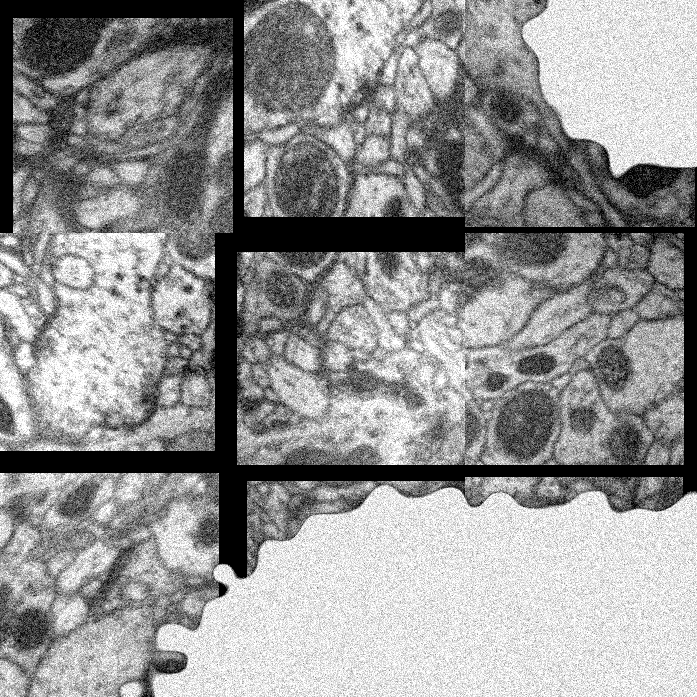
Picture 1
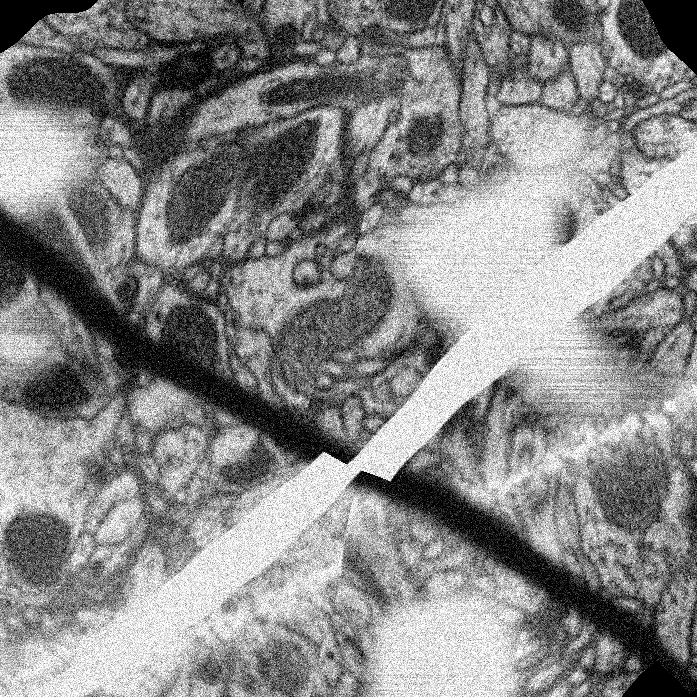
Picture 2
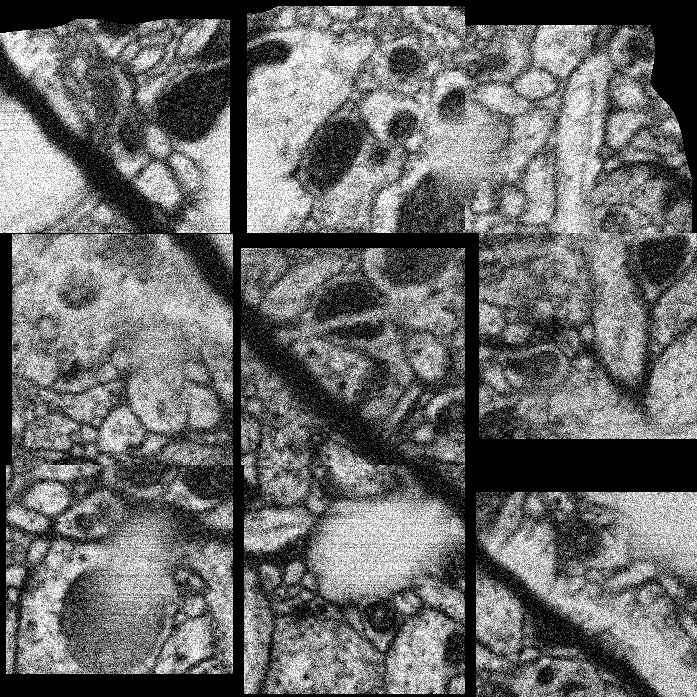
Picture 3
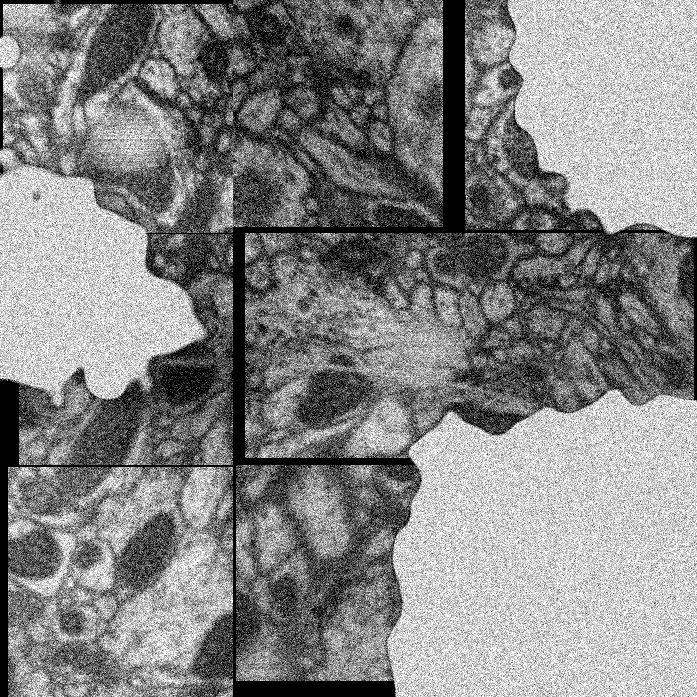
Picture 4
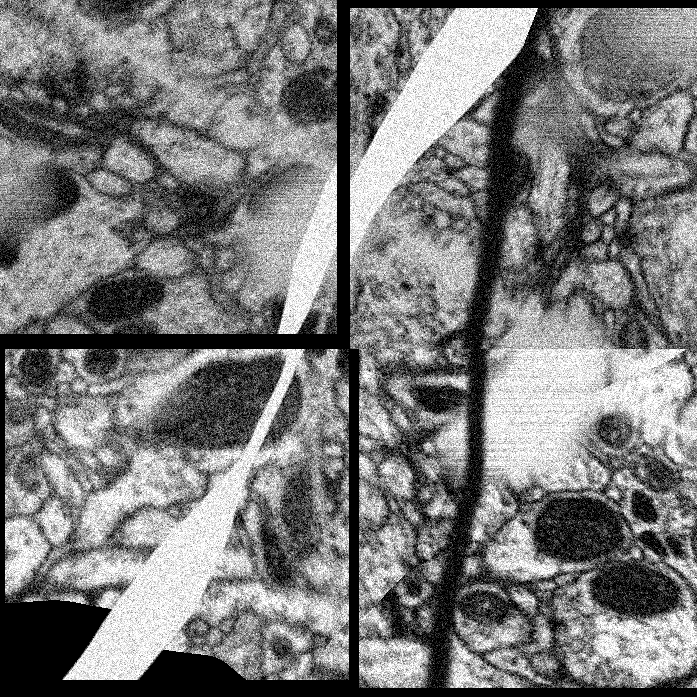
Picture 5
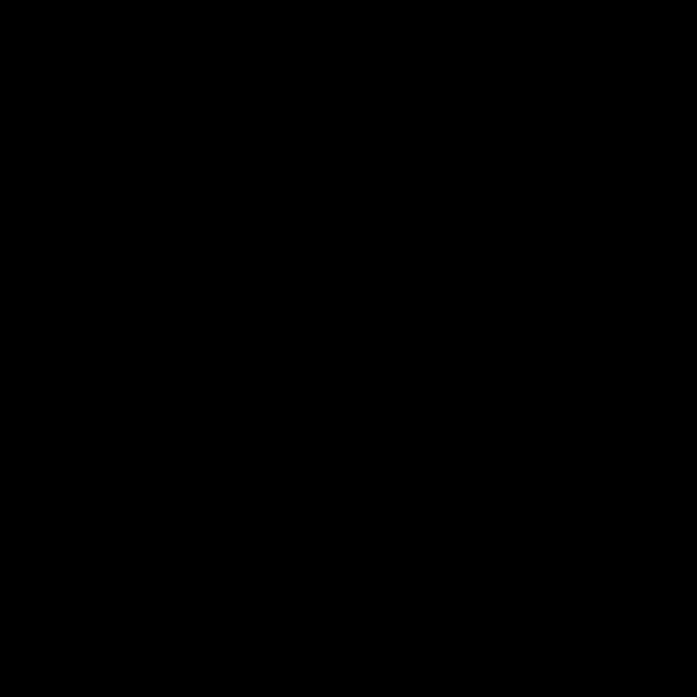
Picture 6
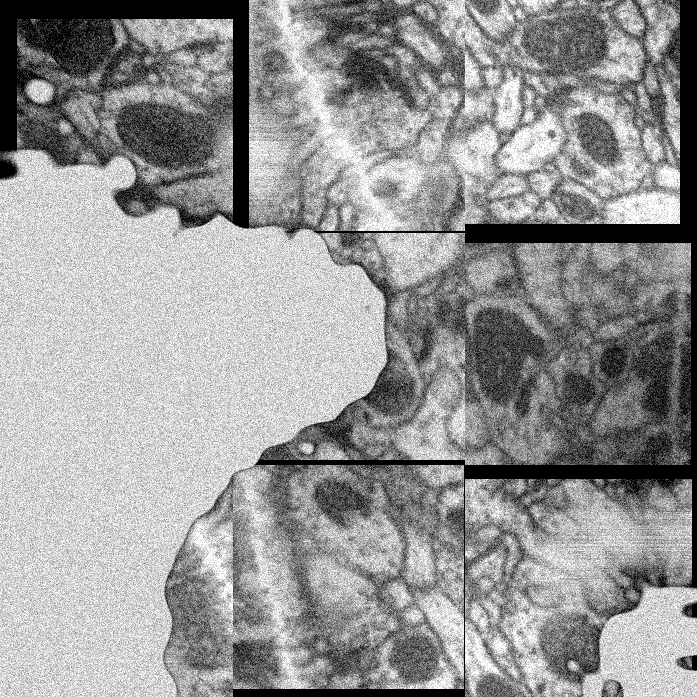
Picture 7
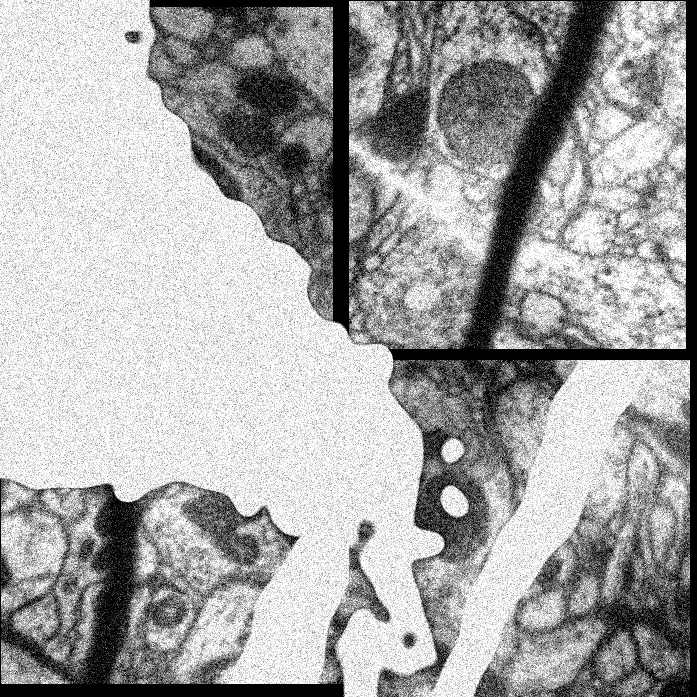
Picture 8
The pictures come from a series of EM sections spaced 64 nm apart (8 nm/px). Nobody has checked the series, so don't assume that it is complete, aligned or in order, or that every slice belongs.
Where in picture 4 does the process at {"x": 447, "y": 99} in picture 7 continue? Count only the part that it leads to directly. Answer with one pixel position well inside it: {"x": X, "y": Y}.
{"x": 531, "y": 274}

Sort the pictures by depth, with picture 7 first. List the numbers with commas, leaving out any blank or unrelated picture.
7, 2, 4, 3, 5, 8, 1

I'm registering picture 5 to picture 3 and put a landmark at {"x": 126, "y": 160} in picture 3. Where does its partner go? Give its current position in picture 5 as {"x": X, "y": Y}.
{"x": 95, "y": 140}

